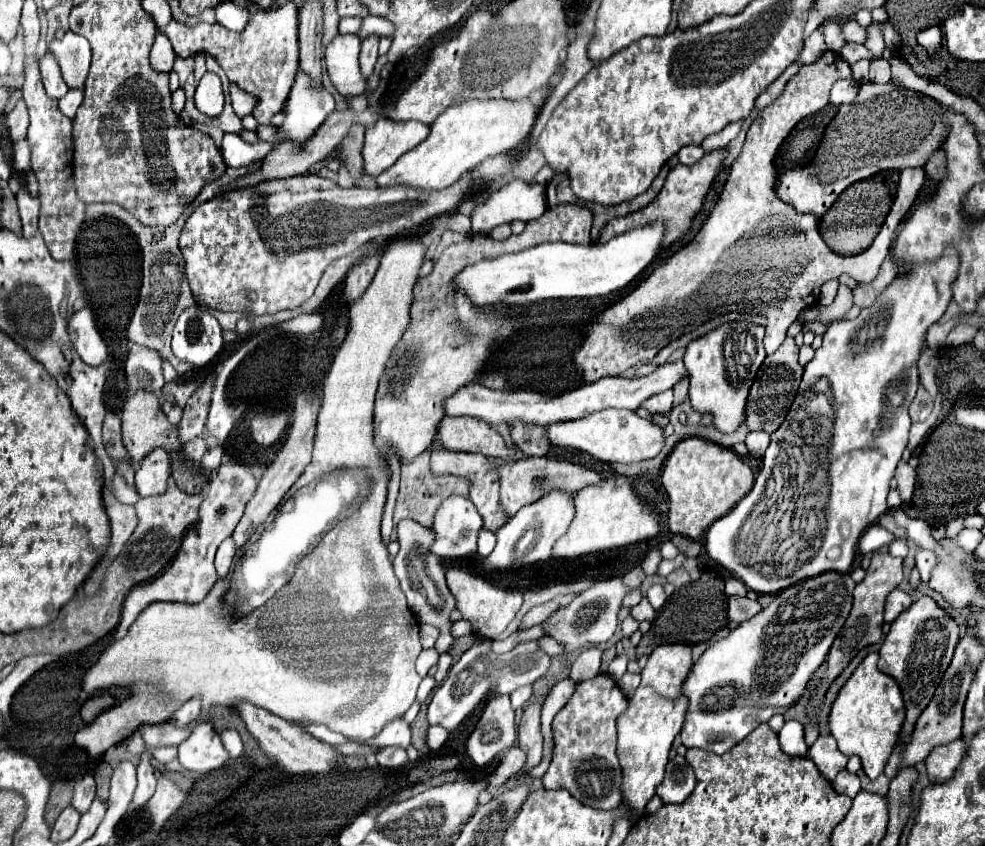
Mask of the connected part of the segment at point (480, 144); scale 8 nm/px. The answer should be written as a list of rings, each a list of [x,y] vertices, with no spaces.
[[[529,99],[521,101],[467,101],[449,107],[431,125],[427,141],[403,155],[375,181],[379,187],[407,185],[415,191],[441,191],[453,185],[465,171],[475,169],[483,159],[519,147],[535,123],[537,109]]]

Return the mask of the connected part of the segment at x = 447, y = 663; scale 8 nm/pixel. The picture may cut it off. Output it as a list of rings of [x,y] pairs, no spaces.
[[[443,653],[443,655],[439,657],[439,663],[437,663],[437,673],[435,673],[437,683],[441,683],[441,681],[445,679],[445,675],[447,675],[449,669],[451,669],[451,655],[449,655],[449,653]]]

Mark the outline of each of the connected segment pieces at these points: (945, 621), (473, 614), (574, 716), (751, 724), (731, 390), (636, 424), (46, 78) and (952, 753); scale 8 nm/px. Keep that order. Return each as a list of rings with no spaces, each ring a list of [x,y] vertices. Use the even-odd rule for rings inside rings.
[[[919,597],[907,611],[903,611],[903,615],[899,615],[891,623],[891,629],[885,641],[881,643],[879,671],[897,679],[901,687],[907,707],[901,737],[909,735],[911,727],[915,725],[915,719],[921,715],[923,707],[927,707],[927,703],[931,701],[931,695],[935,693],[945,669],[951,663],[957,641],[959,641],[957,623],[931,597]]]
[[[447,569],[447,587],[457,601],[457,611],[461,613],[461,619],[469,621],[473,635],[483,639],[497,639],[523,603],[521,591],[497,589],[467,569]]]
[[[599,673],[597,677],[579,683],[579,689],[573,693],[569,703],[553,719],[555,749],[553,749],[553,761],[547,769],[547,773],[543,775],[545,789],[567,789],[583,805],[595,807],[595,809],[601,809],[601,811],[611,811],[611,809],[619,807],[619,803],[621,803],[621,789],[619,789],[621,787],[621,767],[619,767],[619,761],[617,761],[617,755],[615,755],[615,743],[617,743],[615,719],[619,717],[619,713],[623,713],[627,709],[627,703],[629,703],[627,697],[621,693],[615,679],[607,673]],[[593,761],[607,763],[605,765],[607,769],[603,769],[603,771],[595,769]],[[585,765],[591,765],[591,769],[585,771]]]
[[[827,571],[823,575],[803,579],[775,595],[769,607],[755,617],[743,621],[723,639],[711,643],[693,663],[683,681],[683,695],[689,699],[687,717],[681,729],[681,741],[687,749],[699,747],[711,753],[725,753],[743,741],[759,723],[769,721],[777,713],[785,713],[807,687],[809,677],[823,665],[831,643],[841,631],[853,601],[855,581],[849,573]]]
[[[725,323],[709,335],[687,345],[685,367],[691,371],[689,399],[695,411],[713,415],[713,427],[733,433],[745,421],[745,405],[753,379],[763,363],[763,327],[751,323]]]
[[[603,409],[597,413],[591,413],[577,421],[565,421],[555,423],[547,427],[549,443],[559,447],[573,447],[583,453],[593,455],[599,461],[605,463],[639,463],[653,459],[661,453],[665,445],[665,433],[663,427],[653,423],[651,419],[639,417],[635,411],[625,409]]]
[[[47,51],[39,59],[39,71],[41,71],[41,81],[43,81],[43,87],[45,87],[47,95],[53,95],[53,99],[61,99],[69,91],[67,83],[61,77],[59,63],[55,61],[51,51]]]
[[[963,739],[953,741],[949,745],[937,745],[929,757],[925,759],[925,767],[927,767],[927,775],[931,783],[943,783],[949,781],[955,773],[955,767],[959,765],[959,761],[965,755],[965,743]]]

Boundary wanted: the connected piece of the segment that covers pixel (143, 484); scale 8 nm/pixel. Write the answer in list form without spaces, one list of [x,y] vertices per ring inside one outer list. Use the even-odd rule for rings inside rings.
[[[165,449],[151,451],[135,471],[135,485],[141,497],[161,495],[167,491],[167,481],[171,477],[171,459]]]

